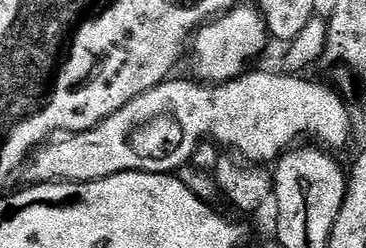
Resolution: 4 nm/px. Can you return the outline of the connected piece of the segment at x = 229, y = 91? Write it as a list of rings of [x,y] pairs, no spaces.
[[[247,70],[234,80],[226,80],[222,84],[167,78],[152,90],[140,94],[140,98],[132,98],[132,102],[128,102],[124,110],[116,110],[116,114],[100,122],[100,126],[87,132],[51,139],[42,147],[34,149],[22,165],[20,176],[26,179],[27,185],[32,185],[54,184],[57,180],[79,184],[103,180],[121,172],[174,174],[189,165],[196,146],[204,140],[212,140],[226,150],[234,147],[243,156],[243,161],[253,162],[258,166],[269,165],[269,160],[277,161],[283,152],[299,143],[298,136],[315,136],[319,145],[330,150],[342,148],[349,142],[350,120],[346,117],[346,104],[328,85],[301,80],[303,77],[298,74],[254,71]]]

